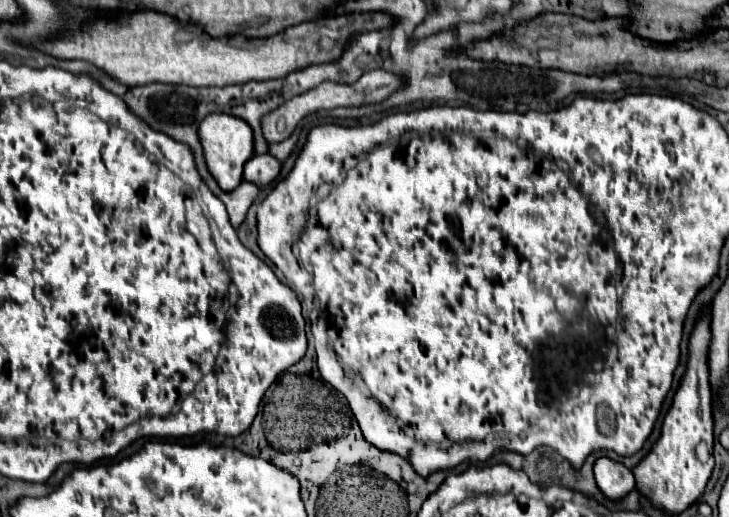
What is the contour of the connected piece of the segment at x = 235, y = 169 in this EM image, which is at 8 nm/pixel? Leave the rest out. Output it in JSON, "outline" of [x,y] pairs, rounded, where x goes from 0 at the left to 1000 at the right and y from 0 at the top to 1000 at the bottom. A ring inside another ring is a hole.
{"outline":[[[285,221],[272,244],[272,267],[280,290],[285,333],[307,371],[321,368],[332,352],[332,321],[348,298],[348,263],[343,244],[337,244],[337,236],[329,228],[318,228],[316,221]]]}

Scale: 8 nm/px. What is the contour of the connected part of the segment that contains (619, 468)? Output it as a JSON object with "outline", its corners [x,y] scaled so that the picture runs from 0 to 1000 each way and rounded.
{"outline":[[[837,886],[818,890],[818,897],[815,897],[815,925],[818,925],[820,948],[834,967],[850,967],[864,948],[870,948],[870,921],[867,921],[867,913],[856,897],[848,897],[848,894],[837,890]]]}

